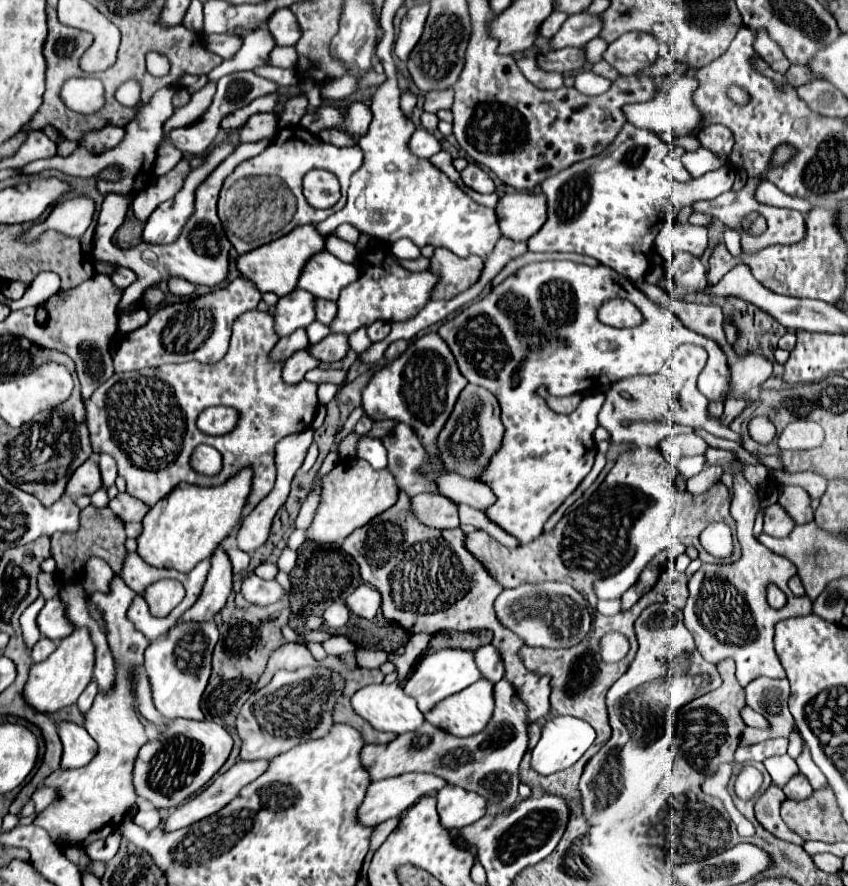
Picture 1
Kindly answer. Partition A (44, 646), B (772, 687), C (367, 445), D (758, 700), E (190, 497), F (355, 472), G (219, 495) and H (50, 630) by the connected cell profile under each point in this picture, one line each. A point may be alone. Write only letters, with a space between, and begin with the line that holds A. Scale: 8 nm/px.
A
B D
C
E G
F
H

